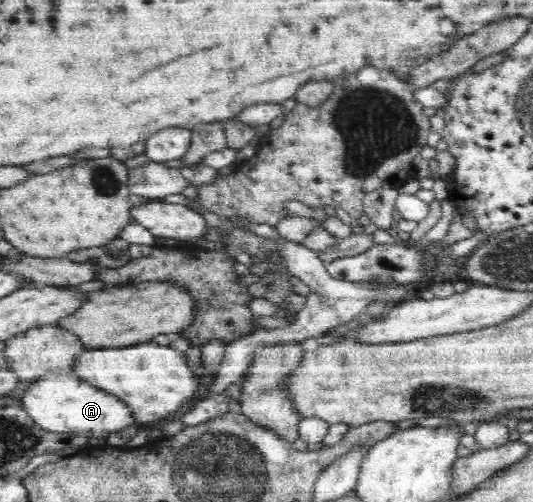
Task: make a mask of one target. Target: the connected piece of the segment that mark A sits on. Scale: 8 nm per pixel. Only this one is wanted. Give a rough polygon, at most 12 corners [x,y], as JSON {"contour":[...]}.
{"contour":[[76,376],[29,382],[20,400],[48,432],[107,438],[138,425]]}

